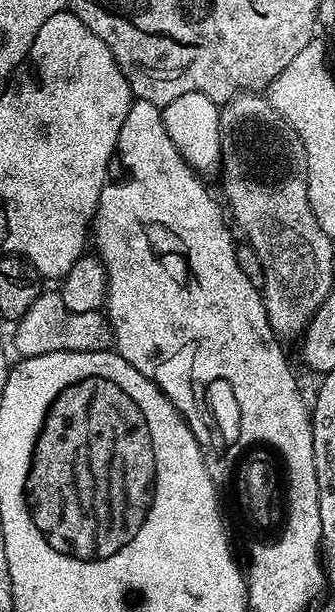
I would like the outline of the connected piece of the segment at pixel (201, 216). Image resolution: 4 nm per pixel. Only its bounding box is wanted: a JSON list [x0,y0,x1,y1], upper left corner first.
[93,100,300,395]

